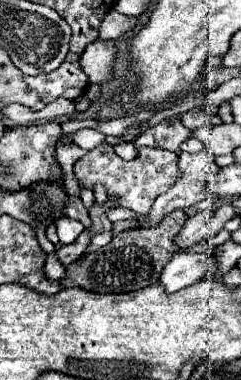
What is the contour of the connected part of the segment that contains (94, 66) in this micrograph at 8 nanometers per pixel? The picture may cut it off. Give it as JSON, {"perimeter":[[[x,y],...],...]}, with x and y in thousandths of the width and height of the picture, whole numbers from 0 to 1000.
{"perimeter":[[[390,108],[332,150],[332,176],[365,197],[373,218],[440,218],[465,197],[473,113],[465,108]]]}

